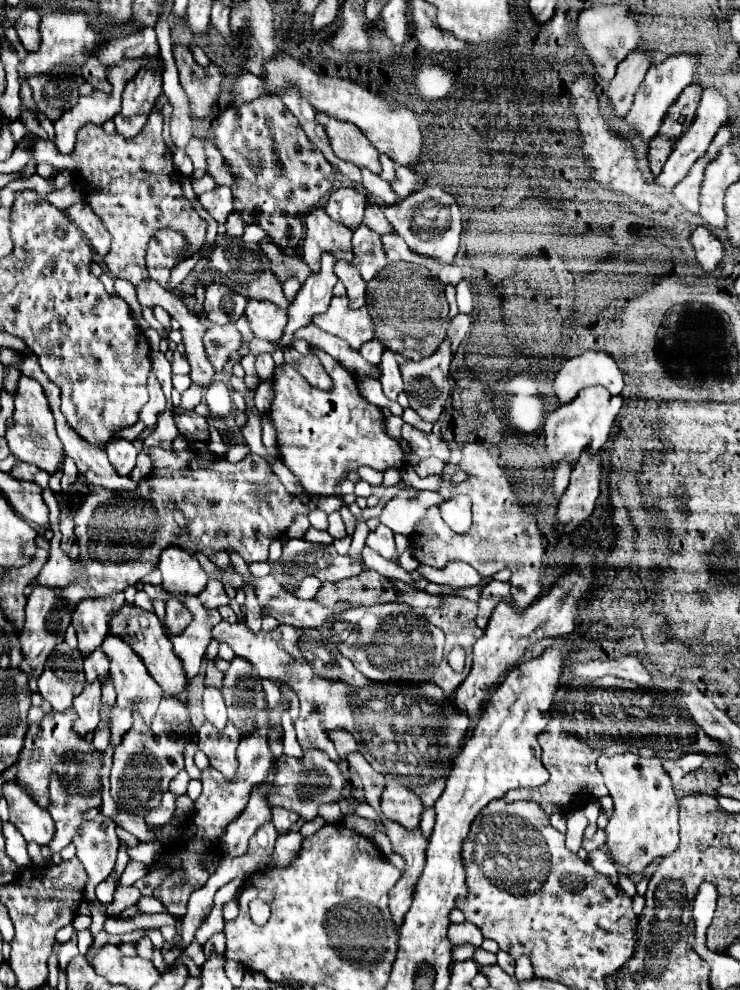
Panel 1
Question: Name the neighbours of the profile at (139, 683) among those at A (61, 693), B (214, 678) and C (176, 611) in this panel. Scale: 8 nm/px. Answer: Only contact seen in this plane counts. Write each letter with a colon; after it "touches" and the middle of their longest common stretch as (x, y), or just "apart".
A: apart
B: apart
C: apart

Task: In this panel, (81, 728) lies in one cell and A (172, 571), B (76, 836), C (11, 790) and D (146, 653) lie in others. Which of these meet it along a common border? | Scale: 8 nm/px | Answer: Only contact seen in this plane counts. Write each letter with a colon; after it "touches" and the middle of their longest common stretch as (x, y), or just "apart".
A: apart
B: apart
C: apart
D: apart

